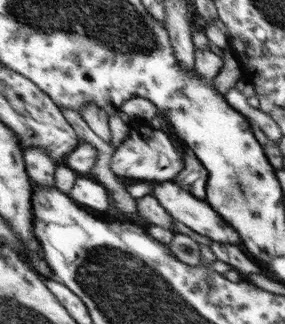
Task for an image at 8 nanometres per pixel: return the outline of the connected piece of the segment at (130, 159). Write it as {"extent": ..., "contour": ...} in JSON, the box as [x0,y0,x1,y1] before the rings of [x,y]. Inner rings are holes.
{"extent":[110,127,184,182],"contour":[[[152,127],[143,128],[140,131],[130,129],[128,137],[118,146],[116,152],[112,155],[110,168],[118,176],[128,178],[136,178],[145,182],[162,182],[173,181],[180,171],[184,163],[180,152],[174,149],[174,144],[170,140],[170,136],[160,130]]]}

